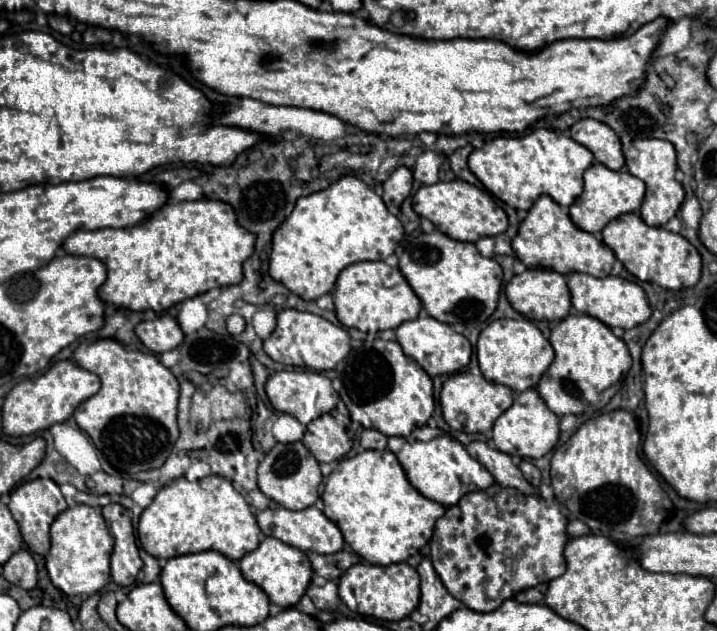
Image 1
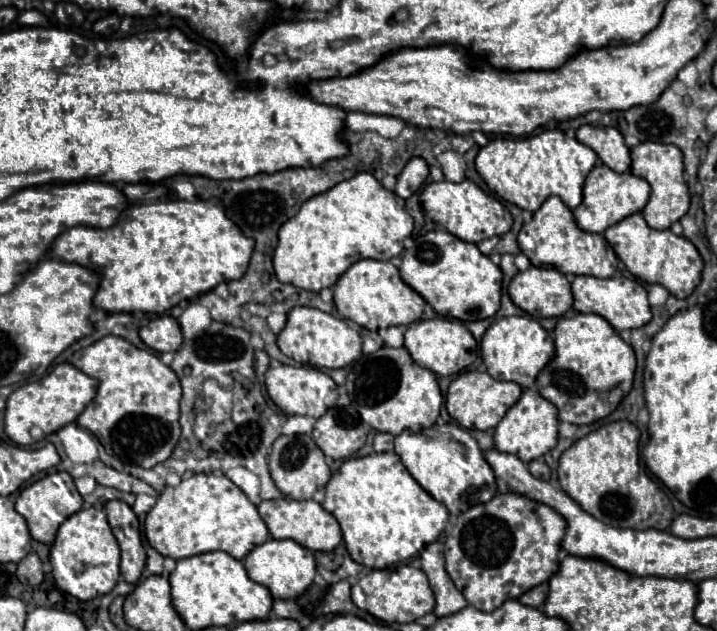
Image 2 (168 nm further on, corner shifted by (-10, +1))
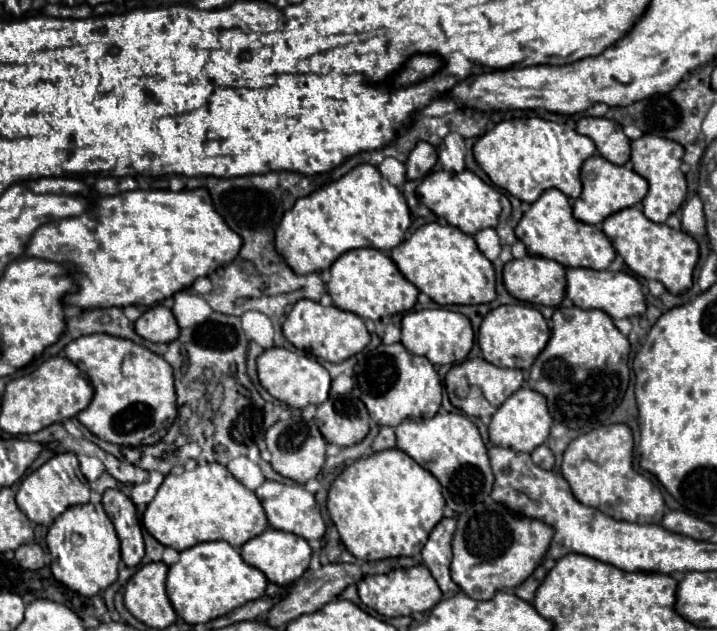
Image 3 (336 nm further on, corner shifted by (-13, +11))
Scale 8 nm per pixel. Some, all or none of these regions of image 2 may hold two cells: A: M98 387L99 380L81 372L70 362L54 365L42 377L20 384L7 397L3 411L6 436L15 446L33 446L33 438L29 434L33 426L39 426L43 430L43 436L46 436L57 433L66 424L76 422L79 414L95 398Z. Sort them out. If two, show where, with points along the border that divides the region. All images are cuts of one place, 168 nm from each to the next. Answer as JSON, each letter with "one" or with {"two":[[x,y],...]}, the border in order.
{"A":"one"}

